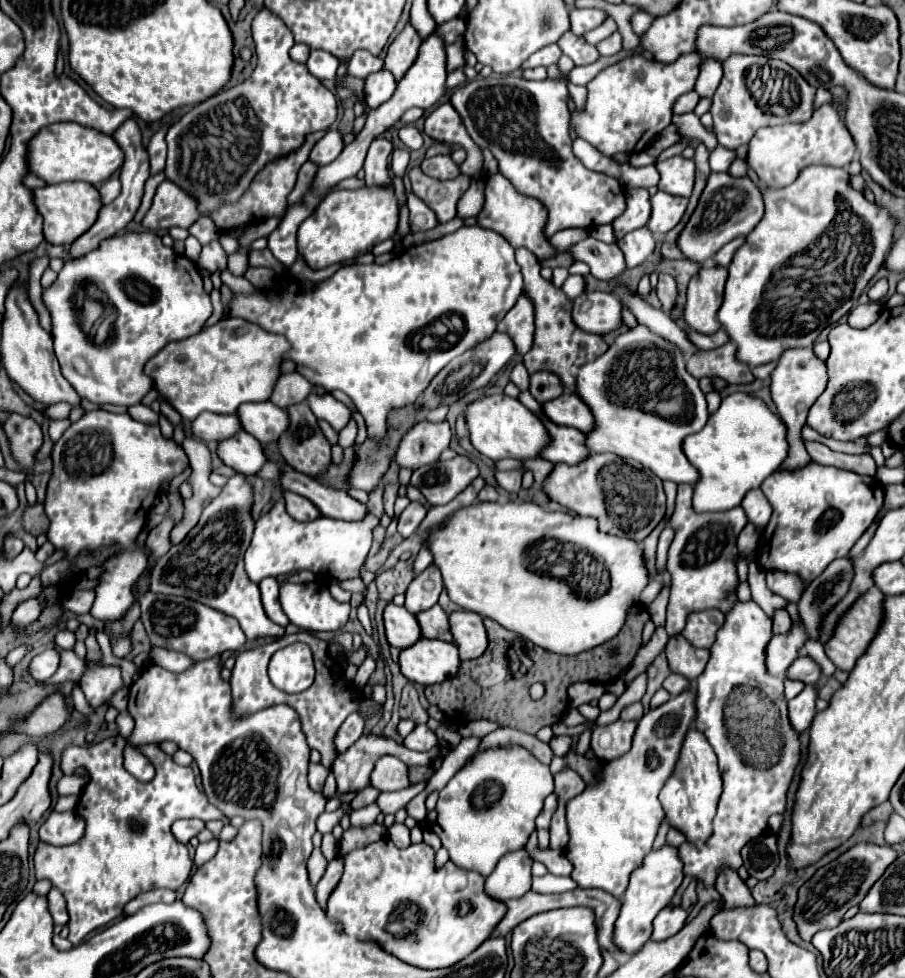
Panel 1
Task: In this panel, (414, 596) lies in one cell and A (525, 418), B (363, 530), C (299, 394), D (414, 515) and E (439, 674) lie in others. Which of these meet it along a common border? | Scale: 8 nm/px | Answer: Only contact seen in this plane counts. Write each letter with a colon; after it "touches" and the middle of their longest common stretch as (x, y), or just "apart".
A: apart
B: apart
C: apart
D: apart
E: apart

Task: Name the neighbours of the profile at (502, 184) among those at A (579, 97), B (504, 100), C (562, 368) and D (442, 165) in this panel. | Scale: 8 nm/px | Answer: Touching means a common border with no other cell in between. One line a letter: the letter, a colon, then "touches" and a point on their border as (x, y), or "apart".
A: apart
B: touches (529, 197)
C: touches (529, 251)
D: apart

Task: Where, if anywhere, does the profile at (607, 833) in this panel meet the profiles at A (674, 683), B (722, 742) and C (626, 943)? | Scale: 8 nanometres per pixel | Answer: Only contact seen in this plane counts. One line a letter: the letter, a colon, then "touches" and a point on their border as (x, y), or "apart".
A: touches (682, 691)
B: touches (694, 705)
C: touches (633, 872)

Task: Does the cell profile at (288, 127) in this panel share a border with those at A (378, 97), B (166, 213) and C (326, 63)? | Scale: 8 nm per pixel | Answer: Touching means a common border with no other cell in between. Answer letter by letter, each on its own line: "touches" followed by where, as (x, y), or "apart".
A: apart
B: touches (186, 194)
C: touches (311, 74)

